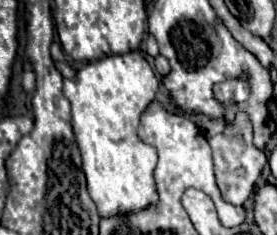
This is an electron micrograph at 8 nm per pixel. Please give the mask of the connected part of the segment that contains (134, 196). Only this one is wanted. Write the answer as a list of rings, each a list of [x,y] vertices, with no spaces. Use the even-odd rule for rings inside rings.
[[[139,52],[113,54],[79,68],[75,80],[65,82],[65,98],[71,102],[73,132],[83,158],[87,190],[101,218],[129,216],[159,202],[153,170],[157,150],[145,144],[139,134],[141,114],[155,100],[159,80]]]

